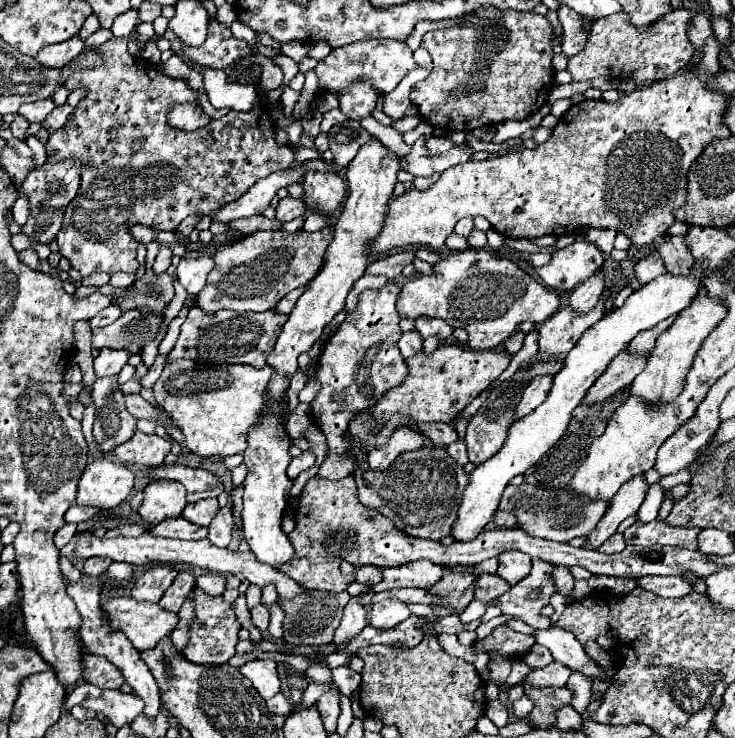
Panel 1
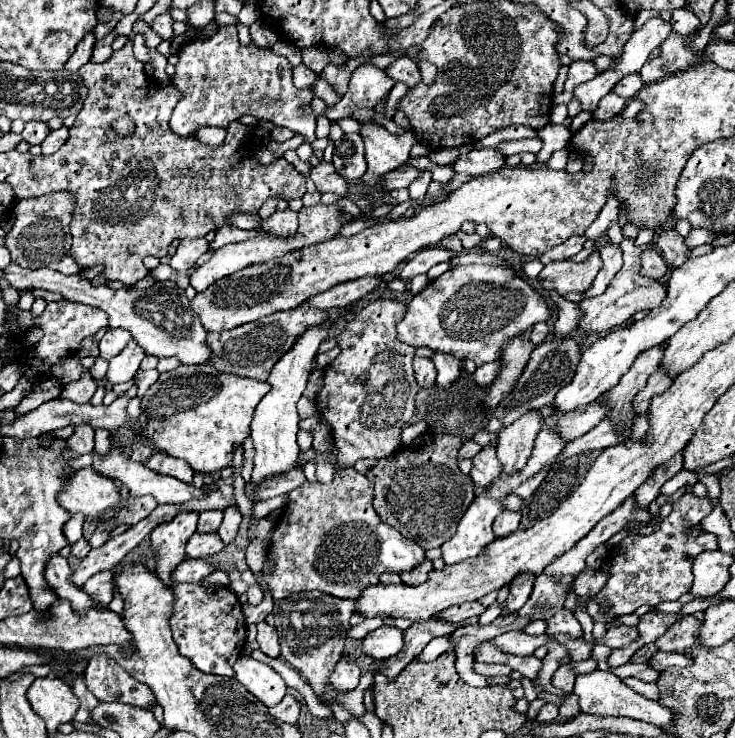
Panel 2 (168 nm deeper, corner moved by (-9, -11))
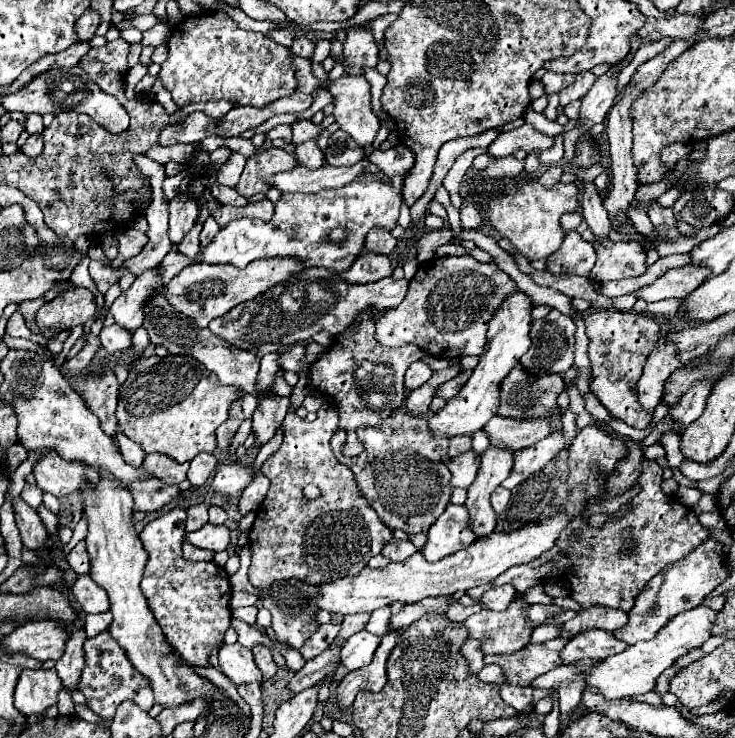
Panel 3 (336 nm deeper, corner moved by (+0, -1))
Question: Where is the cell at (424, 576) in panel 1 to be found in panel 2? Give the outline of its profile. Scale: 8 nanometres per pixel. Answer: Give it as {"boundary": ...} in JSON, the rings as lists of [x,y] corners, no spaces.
{"boundary":[[[424,559],[424,561],[422,561],[418,567],[414,567],[412,571],[400,573],[400,577],[402,577],[402,581],[404,581],[404,583],[424,583],[426,575],[428,575],[432,569],[434,569],[434,567],[432,567],[432,561]]]}

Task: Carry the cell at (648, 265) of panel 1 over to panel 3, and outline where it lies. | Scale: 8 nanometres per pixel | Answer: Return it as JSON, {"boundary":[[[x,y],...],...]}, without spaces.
{"boundary":[[[605,241],[595,243],[597,263],[589,273],[593,281],[609,281],[609,279],[625,279],[625,277],[639,277],[647,271],[647,253],[641,243],[629,241]]]}

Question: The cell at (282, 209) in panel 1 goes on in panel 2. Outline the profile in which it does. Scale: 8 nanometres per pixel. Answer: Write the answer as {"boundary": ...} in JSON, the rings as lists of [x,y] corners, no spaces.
{"boundary":[[[286,209],[286,211],[276,211],[268,219],[262,219],[256,229],[266,231],[276,237],[290,237],[294,235],[296,227],[298,227],[298,213],[292,209]]]}

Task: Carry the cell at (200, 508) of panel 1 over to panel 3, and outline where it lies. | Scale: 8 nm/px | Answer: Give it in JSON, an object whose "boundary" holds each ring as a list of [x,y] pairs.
{"boundary":[[[199,503],[199,505],[191,505],[187,509],[187,531],[195,531],[201,529],[207,523],[207,503]]]}

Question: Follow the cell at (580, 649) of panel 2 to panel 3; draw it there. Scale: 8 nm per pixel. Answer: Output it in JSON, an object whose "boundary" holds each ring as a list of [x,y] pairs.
{"boundary":[[[609,607],[583,609],[583,611],[579,611],[579,615],[575,619],[571,619],[563,625],[559,637],[573,639],[573,637],[577,637],[577,633],[583,633],[585,629],[603,629],[607,633],[613,633],[613,631],[625,627],[627,621],[629,621],[627,613],[621,613],[617,609],[609,609]]]}

